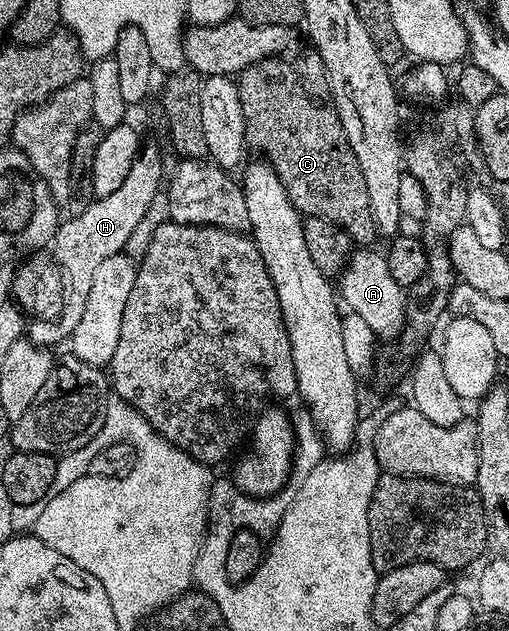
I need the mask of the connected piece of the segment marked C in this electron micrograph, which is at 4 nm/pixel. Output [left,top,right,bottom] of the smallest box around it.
[237,53,378,245]

